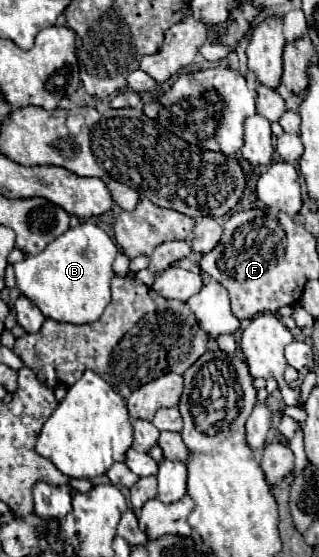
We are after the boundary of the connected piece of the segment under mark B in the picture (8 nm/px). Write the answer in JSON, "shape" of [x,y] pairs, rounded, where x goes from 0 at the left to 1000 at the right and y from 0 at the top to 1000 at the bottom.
{"shape":[[[251,400],[150,436],[132,454],[88,458],[50,472],[50,515],[138,569],[232,583],[295,580],[345,544],[345,504],[357,497],[351,472],[364,458],[370,443],[326,411],[295,400]]]}

